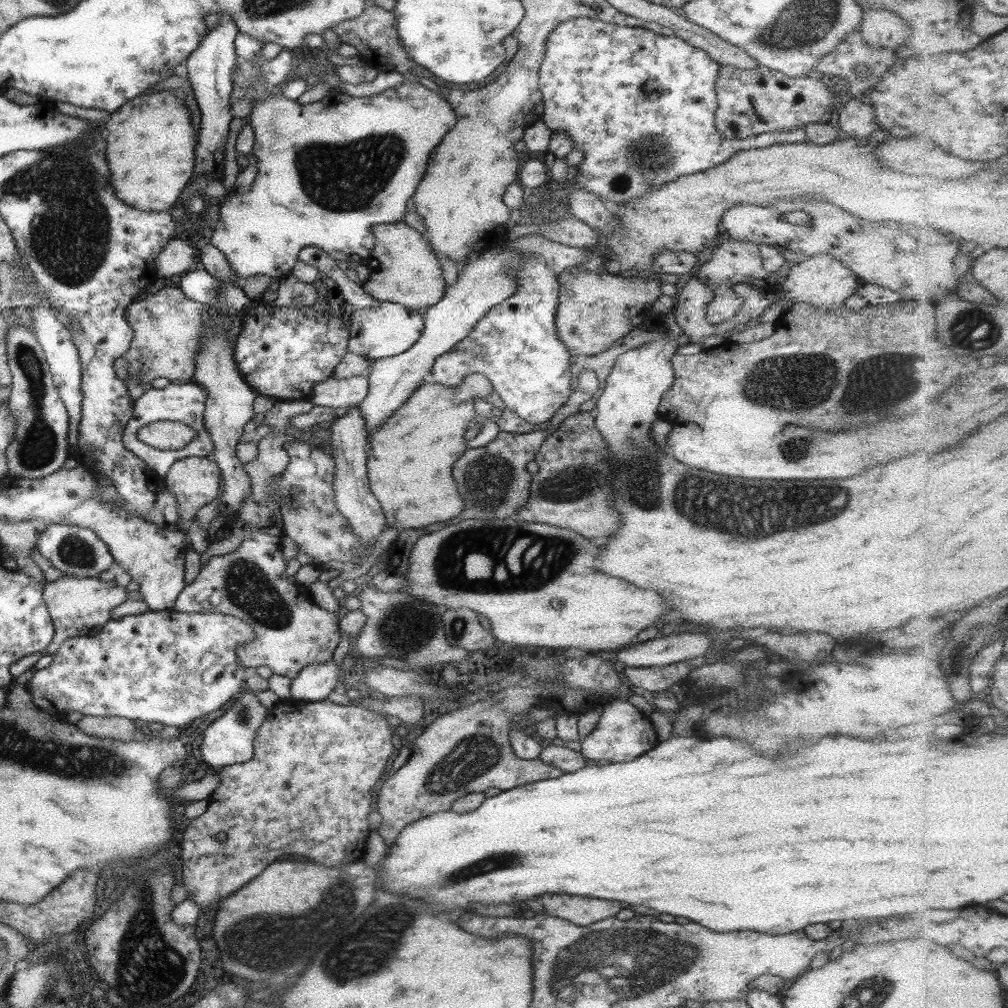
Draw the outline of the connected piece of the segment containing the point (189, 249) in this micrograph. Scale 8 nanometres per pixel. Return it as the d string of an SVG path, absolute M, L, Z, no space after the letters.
M174 236L156 256L156 275L164 278L187 272L193 268L196 255L197 248Z

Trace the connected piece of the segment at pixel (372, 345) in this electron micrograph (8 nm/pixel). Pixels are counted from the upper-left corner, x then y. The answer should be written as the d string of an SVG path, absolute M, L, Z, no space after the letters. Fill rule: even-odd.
M378 301L375 308L348 309L346 321L348 326L346 350L369 360L380 360L405 352L421 337L423 331L423 319L417 311L391 302Z

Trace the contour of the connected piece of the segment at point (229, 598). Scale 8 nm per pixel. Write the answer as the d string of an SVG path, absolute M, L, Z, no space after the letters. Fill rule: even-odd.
M250 531L243 536L240 544L232 552L211 556L203 568L199 569L194 580L186 584L176 598L174 609L181 613L198 613L199 615L228 615L243 620L251 626L253 639L237 646L235 654L241 665L247 668L267 666L272 674L285 678L295 678L299 670L309 664L331 661L339 633L338 616L315 606L308 592L308 587L297 585L292 578L285 577L285 560L281 555L282 545L279 533L260 533Z

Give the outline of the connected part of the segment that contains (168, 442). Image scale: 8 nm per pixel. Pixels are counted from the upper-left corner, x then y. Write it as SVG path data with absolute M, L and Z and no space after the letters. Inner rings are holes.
M171 420L147 423L137 430L137 440L155 450L174 451L187 445L195 432L187 424Z

